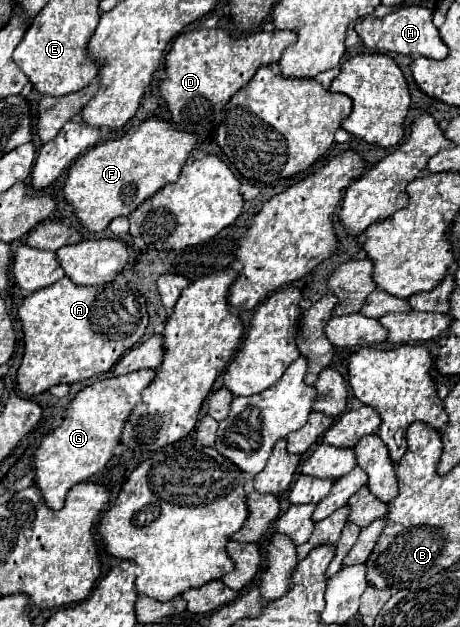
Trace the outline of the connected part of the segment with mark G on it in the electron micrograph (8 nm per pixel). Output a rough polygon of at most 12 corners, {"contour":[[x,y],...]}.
{"contour":[[152,370],[92,382],[32,462],[48,508],[106,466]]}

